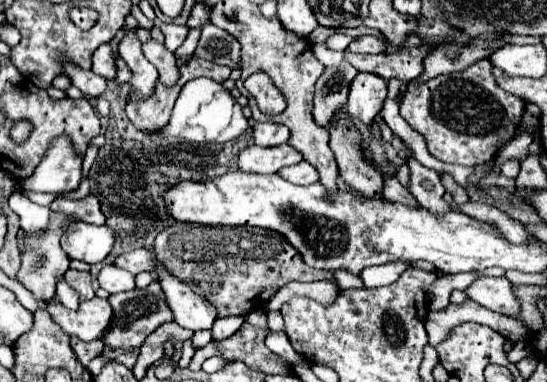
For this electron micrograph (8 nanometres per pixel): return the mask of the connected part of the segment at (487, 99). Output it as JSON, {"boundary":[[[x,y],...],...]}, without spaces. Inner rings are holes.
{"boundary":[[[480,60],[464,72],[432,78],[416,88],[408,86],[400,104],[400,116],[426,138],[430,154],[442,162],[462,166],[492,160],[500,144],[516,136],[522,112],[524,102],[496,84],[490,60]]]}

